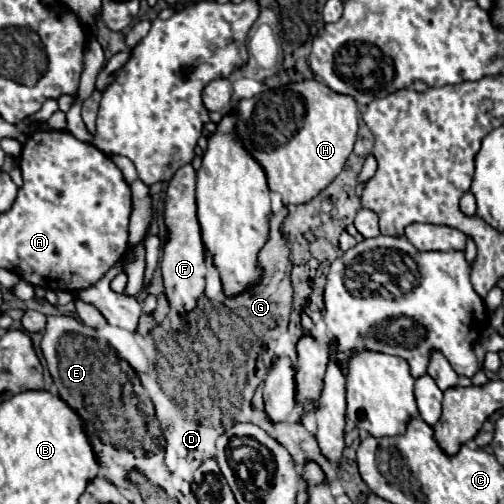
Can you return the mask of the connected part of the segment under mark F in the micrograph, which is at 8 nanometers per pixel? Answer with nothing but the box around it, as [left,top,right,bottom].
[162,165,206,313]

